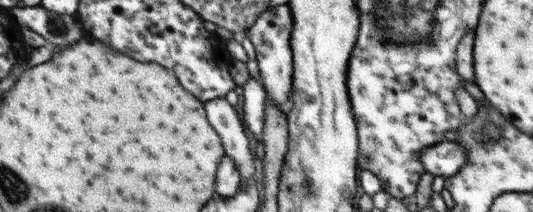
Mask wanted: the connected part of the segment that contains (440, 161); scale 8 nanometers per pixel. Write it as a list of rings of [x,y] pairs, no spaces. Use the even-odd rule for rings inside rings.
[[[457,141],[435,143],[421,151],[421,162],[427,173],[451,177],[467,163],[467,148]]]

